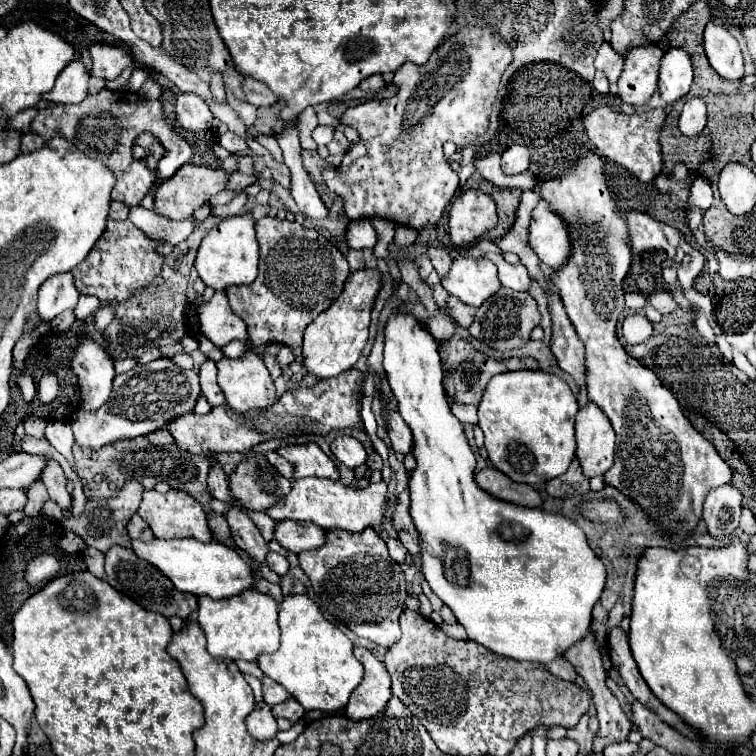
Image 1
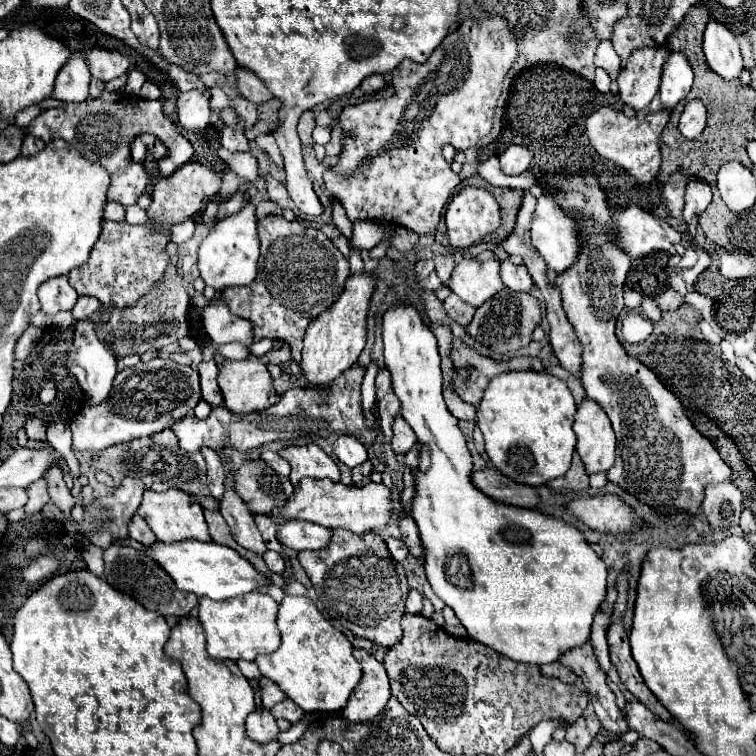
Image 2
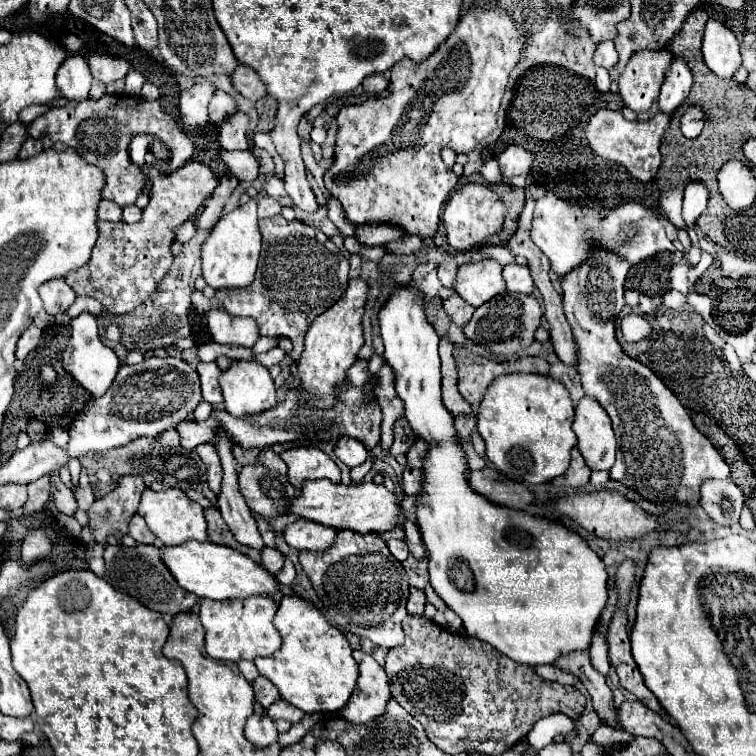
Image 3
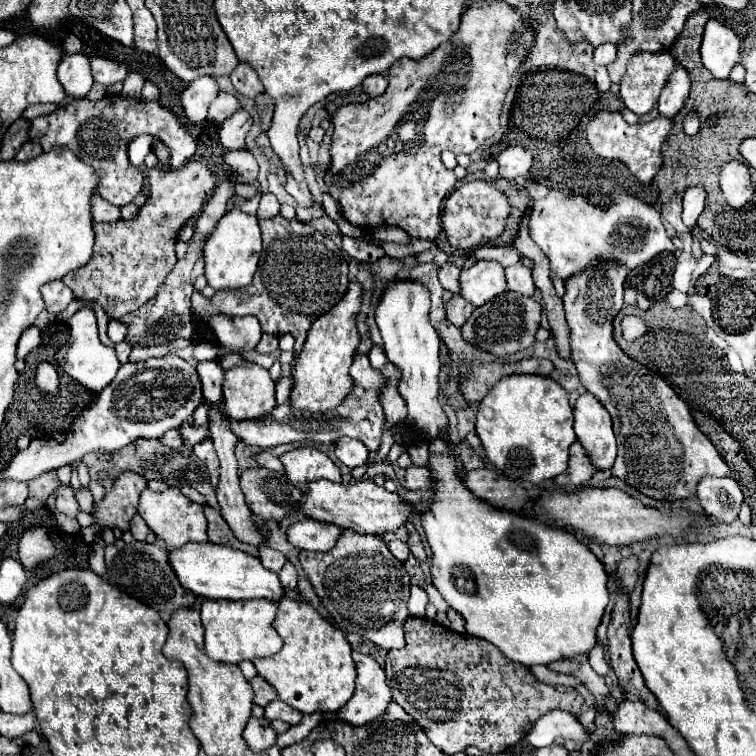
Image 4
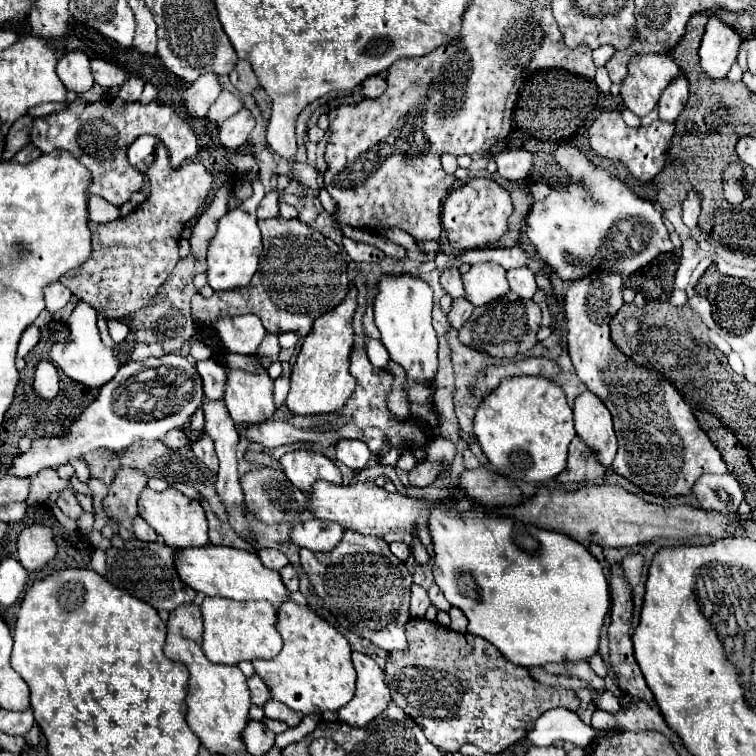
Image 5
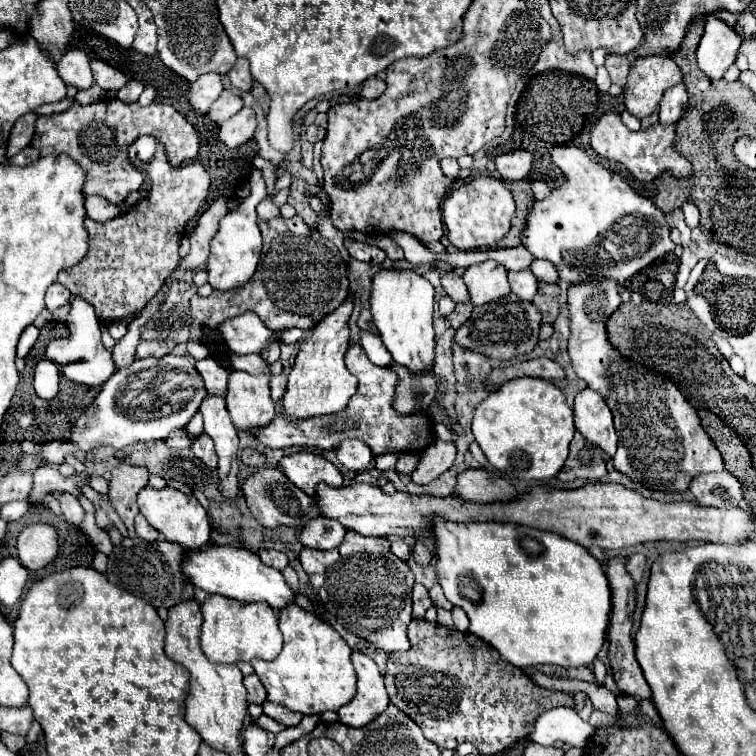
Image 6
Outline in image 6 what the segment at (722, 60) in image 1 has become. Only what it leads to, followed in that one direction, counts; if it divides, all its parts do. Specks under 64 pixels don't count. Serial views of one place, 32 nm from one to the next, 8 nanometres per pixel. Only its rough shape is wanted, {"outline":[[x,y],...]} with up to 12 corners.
{"outline":[[708,16],[696,52],[700,70],[722,78],[742,40],[720,18]]}

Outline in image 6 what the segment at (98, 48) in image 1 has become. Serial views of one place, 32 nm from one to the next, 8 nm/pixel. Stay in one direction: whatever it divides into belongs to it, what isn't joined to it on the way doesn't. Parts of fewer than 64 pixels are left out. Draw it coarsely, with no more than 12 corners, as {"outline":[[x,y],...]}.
{"outline":[[102,60],[92,74],[102,90],[120,90],[128,78]]}

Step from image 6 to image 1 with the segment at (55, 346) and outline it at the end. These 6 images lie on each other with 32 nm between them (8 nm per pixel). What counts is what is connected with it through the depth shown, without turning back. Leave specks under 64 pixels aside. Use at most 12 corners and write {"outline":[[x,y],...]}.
{"outline":[[80,336],[72,358],[82,410],[108,400],[114,362],[94,340]]}

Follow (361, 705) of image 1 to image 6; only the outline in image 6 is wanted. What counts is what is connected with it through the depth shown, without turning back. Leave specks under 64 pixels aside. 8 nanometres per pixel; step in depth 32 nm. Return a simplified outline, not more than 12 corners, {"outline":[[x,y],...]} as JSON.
{"outline":[[352,652],[356,696],[338,710],[342,724],[362,728],[390,698],[372,658]]}

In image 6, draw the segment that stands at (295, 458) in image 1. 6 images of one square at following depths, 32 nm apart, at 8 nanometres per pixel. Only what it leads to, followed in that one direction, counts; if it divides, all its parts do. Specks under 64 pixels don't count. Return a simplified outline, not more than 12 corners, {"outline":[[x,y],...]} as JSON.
{"outline":[[308,450],[286,454],[280,468],[312,498],[320,482],[342,486],[340,470]]}

